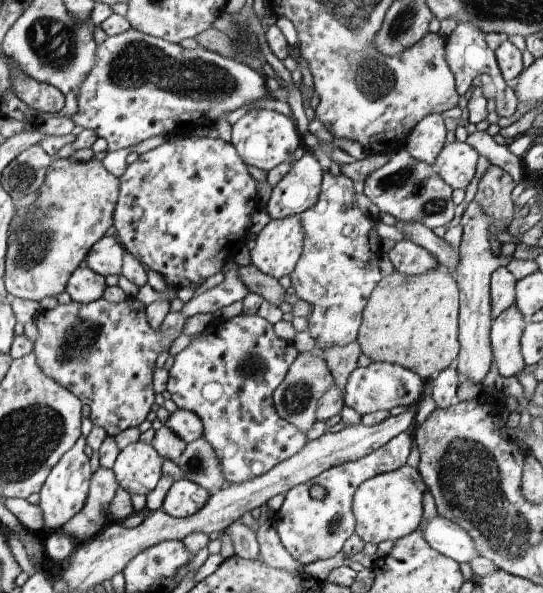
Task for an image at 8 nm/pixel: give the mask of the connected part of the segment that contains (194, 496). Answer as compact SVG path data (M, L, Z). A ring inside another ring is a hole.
M187 479L175 481L164 498L161 510L175 518L187 518L199 512L210 499L206 489Z

